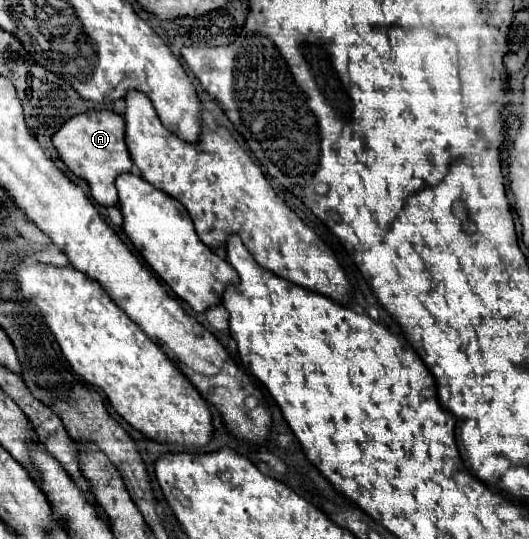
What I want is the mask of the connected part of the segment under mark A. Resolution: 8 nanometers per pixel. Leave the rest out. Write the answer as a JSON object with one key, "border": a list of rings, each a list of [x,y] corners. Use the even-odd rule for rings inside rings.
{"border":[[[91,111],[71,117],[55,135],[53,145],[61,161],[69,171],[89,183],[91,197],[103,207],[115,207],[119,203],[115,179],[123,173],[131,173],[133,161],[125,145],[125,121],[113,111]]]}

